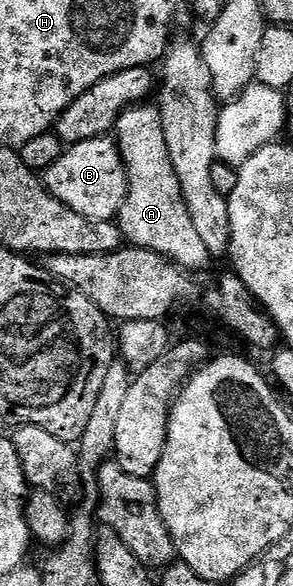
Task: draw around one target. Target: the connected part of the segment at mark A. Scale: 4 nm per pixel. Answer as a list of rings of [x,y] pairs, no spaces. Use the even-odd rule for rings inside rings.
[[[144,102],[126,108],[119,114],[113,136],[127,171],[127,193],[117,217],[124,241],[136,248],[153,250],[192,274],[198,273],[198,268],[212,263],[213,258],[201,243],[193,218],[189,218],[189,210],[181,194],[181,182],[177,182],[177,170],[173,170],[173,162],[169,158],[169,146],[165,146],[165,126],[158,107]]]

